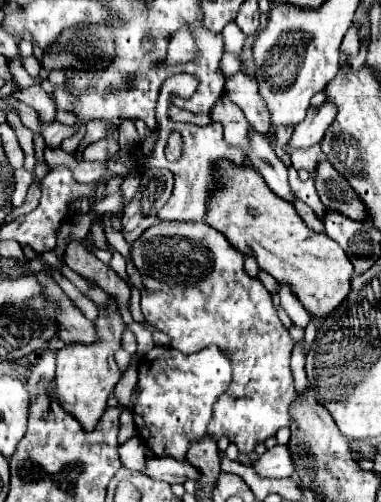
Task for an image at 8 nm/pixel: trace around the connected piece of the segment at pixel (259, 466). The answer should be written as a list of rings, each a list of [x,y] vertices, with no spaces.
[[[274,445],[254,461],[254,471],[260,477],[292,477],[292,459],[286,445]]]

